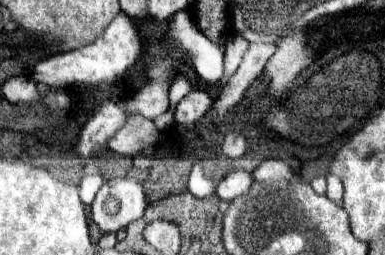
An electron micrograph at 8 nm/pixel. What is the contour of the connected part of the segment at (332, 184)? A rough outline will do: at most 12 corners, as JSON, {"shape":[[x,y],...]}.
{"shape":[[327,174],[327,198],[343,200],[343,184]]}

